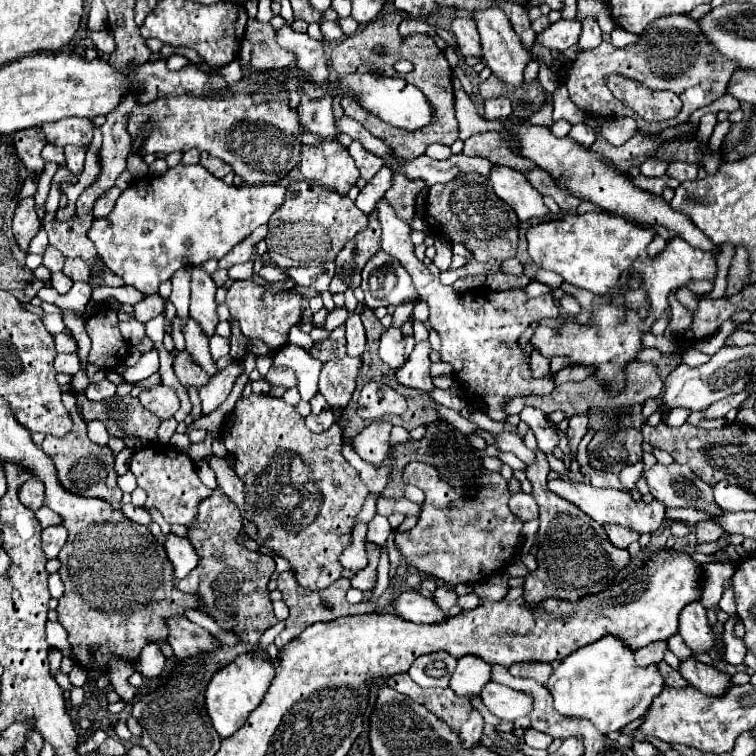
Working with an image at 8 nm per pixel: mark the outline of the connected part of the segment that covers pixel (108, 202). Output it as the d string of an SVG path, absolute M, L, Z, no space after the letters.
M115 186L115 188L109 190L105 196L101 196L101 200L97 200L97 204L95 204L95 208L93 208L93 210L95 210L95 218L105 218L105 216L113 210L119 194L121 194L121 190Z

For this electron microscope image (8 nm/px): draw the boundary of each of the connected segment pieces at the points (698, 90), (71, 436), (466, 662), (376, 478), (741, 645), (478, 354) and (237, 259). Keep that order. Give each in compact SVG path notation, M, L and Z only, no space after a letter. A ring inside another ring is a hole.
M663 16L653 20L653 24L649 24L649 36L641 38L637 44L615 48L609 42L603 42L601 48L581 52L569 68L567 88L569 88L571 100L589 114L631 116L637 120L639 130L651 132L647 128L655 128L655 132L661 132L665 128L673 128L687 122L697 108L709 106L713 100L721 98L735 70L737 70L737 62L717 52L713 44L705 38L705 34L701 32L695 20L691 20L689 16ZM609 74L623 74L627 78L639 80L647 84L647 88L651 90L671 90L681 98L683 108L673 120L645 122L643 118L633 116L633 110L621 104L612 92L607 92L605 76Z
M62 393L62 402L69 412L73 421L73 428L69 434L55 438L55 436L45 436L41 448L43 452L53 460L55 470L57 470L57 480L59 484L69 490L71 494L77 496L87 496L87 498L101 498L105 502L121 502L123 492L117 486L117 474L113 470L113 452L109 448L97 446L87 438L87 428L85 422L77 416L77 404L75 397L70 393Z
M463 656L457 662L449 688L457 696L479 696L487 682L491 682L491 666L473 656Z
M349 444L343 446L343 456L349 460L349 464L353 468L357 468L357 472L361 474L361 480L365 482L369 492L375 492L375 494L383 492L383 488L387 486L387 480L389 480L389 460L391 458L387 458L381 468L375 468L371 464L365 464L365 460L361 460Z
M729 618L725 622L725 636L723 636L723 642L725 642L725 661L733 666L739 666L743 664L743 658L745 658L745 652L747 652L747 646L741 638L735 638L733 636L733 626L735 626L737 618Z
M385 198L379 200L379 220L383 226L381 250L391 254L401 262L401 266L413 278L413 286L421 300L429 304L429 322L441 336L439 358L453 366L453 376L461 386L463 396L481 408L491 420L505 422L505 402L515 396L545 396L553 392L555 378L531 376L531 364L525 356L525 350L519 346L521 334L543 318L559 318L559 306L555 304L551 294L543 294L537 298L529 298L521 288L491 292L489 288L475 288L469 292L457 292L453 286L443 286L437 276L429 272L429 268L417 260L413 254L411 242L411 226L393 216L393 208L385 204Z
M261 226L257 228L249 238L245 238L241 244L237 244L237 248L233 248L233 252L229 252L225 258L219 260L219 268L231 268L233 264L241 264L241 262L249 262L251 254L253 254L253 248L257 242L261 242L267 234L267 226Z

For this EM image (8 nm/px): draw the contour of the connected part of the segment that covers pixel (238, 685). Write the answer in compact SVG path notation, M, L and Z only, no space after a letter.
M249 654L237 656L229 666L225 666L213 676L205 692L207 714L213 722L213 728L219 732L221 738L235 734L245 724L247 716L259 706L261 698L265 696L273 676L275 676L275 668L269 660L263 660L259 656L249 656Z

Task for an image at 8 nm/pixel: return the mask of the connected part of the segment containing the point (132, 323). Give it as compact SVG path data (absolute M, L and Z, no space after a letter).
M131 318L131 320L127 320L127 322L119 322L119 328L121 328L123 338L125 338L129 344L137 344L137 342L145 336L145 326L143 326L139 320L135 320L135 318Z

